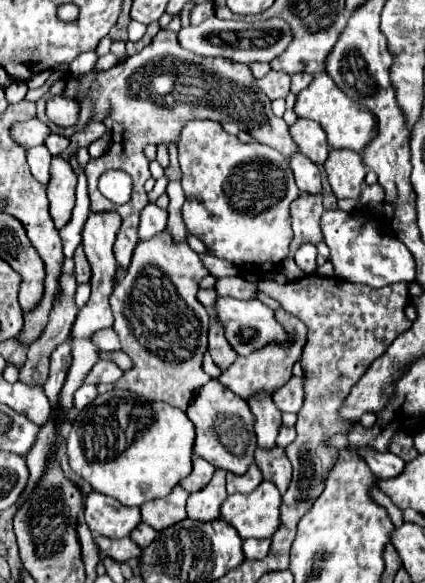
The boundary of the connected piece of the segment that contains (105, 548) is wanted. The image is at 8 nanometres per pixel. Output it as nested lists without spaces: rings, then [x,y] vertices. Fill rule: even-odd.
[[[97,536],[95,544],[99,546],[101,554],[117,560],[117,562],[127,562],[131,558],[139,558],[141,556],[141,548],[137,548],[137,544],[131,542],[131,538],[125,540],[109,540],[105,536]]]

